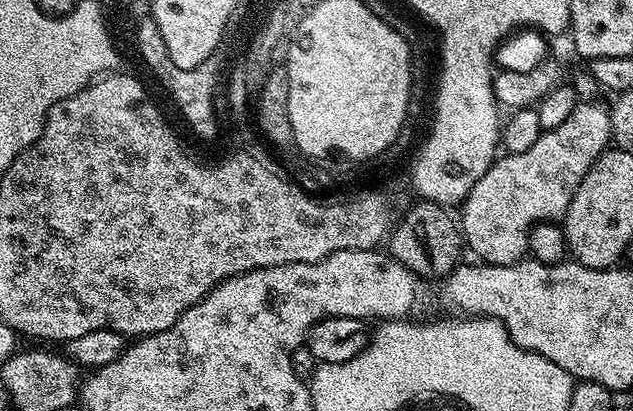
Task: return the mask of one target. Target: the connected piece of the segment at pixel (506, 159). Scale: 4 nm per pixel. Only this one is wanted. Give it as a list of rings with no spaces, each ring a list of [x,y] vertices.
[[[582,100],[575,107],[575,111],[571,111],[571,115],[567,115],[567,119],[563,119],[563,123],[559,123],[559,127],[544,130],[541,137],[535,139],[535,144],[532,145],[530,149],[527,151],[519,151],[518,153],[505,153],[504,155],[498,156],[490,169],[483,175],[483,179],[479,179],[479,183],[475,183],[475,187],[471,187],[471,191],[459,206],[459,212],[461,212],[461,217],[459,213],[459,228],[468,252],[470,249],[470,251],[477,256],[474,258],[480,259],[487,265],[513,265],[517,261],[522,260],[529,252],[529,230],[532,229],[534,225],[541,224],[542,221],[557,223],[564,218],[567,207],[571,207],[571,199],[575,199],[575,191],[579,191],[579,183],[583,183],[583,175],[587,175],[591,163],[595,163],[595,159],[599,159],[599,155],[610,148],[612,136],[613,132],[611,131],[609,109],[606,108],[606,106],[601,106],[597,101]]]

